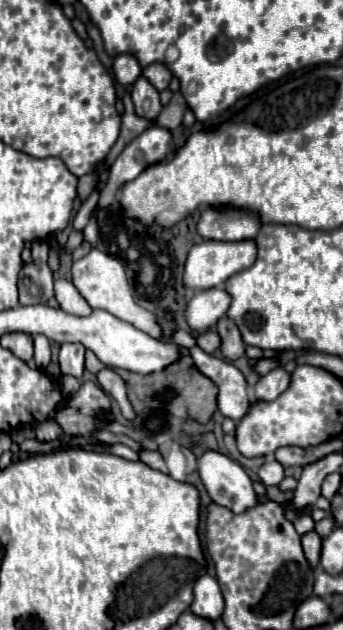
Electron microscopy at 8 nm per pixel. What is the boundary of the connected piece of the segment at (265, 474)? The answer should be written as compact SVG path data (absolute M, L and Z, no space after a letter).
M266 462L260 466L258 476L266 486L278 486L284 480L284 466L280 462Z

